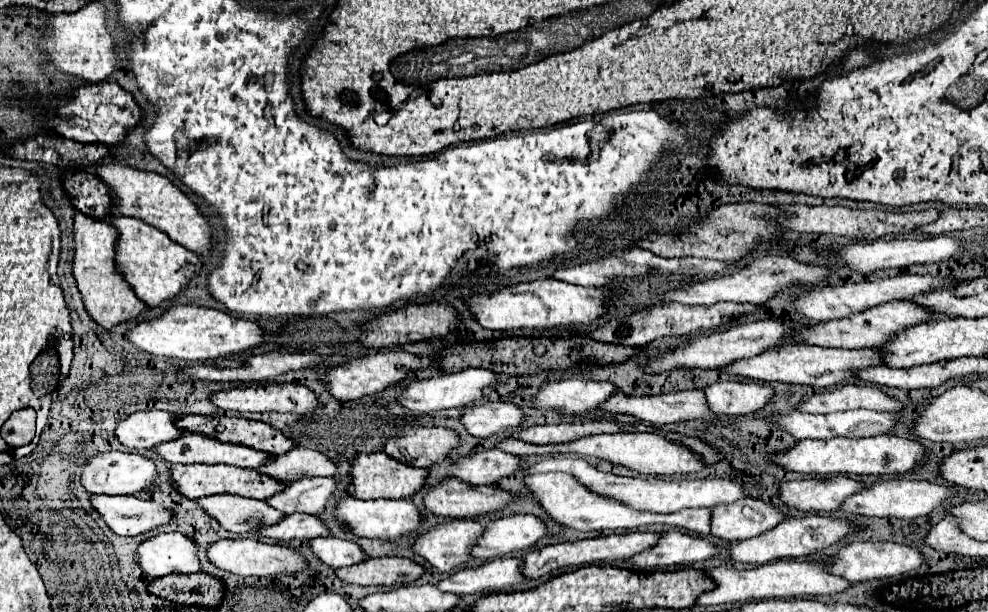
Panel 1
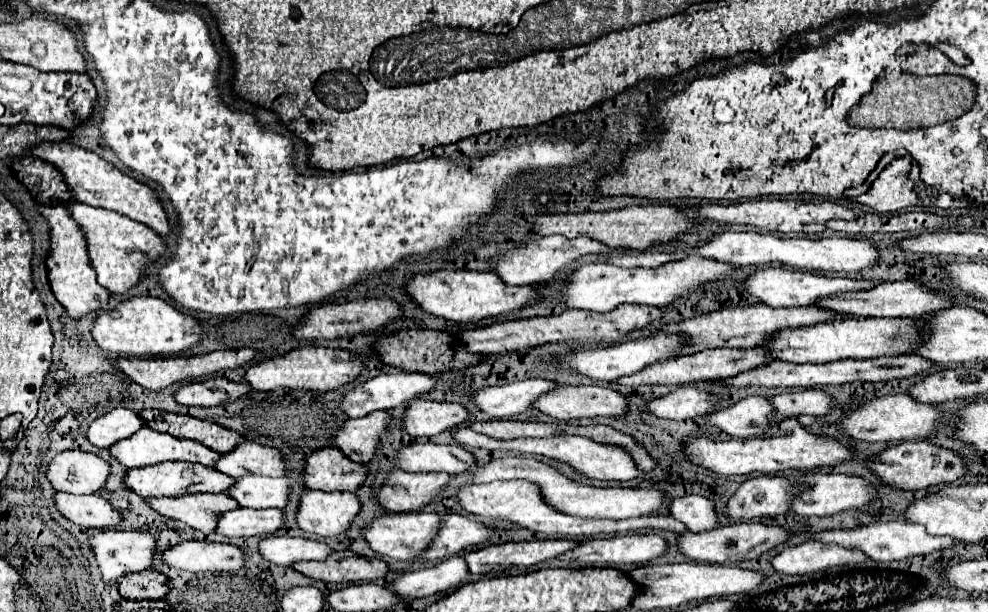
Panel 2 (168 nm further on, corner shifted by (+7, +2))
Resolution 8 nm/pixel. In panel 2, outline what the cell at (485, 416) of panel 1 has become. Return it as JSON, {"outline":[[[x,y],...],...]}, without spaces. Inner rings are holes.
{"outline":[[[413,400],[401,420],[401,428],[413,436],[433,436],[441,434],[445,430],[453,430],[467,422],[469,412],[463,408],[463,404],[451,404],[451,402],[427,402],[427,400]]]}

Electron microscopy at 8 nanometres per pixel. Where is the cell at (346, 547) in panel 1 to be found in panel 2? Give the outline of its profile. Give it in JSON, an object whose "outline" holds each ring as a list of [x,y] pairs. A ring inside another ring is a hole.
{"outline":[[[271,534],[259,542],[259,552],[267,562],[289,566],[297,560],[325,560],[333,550],[323,542]]]}

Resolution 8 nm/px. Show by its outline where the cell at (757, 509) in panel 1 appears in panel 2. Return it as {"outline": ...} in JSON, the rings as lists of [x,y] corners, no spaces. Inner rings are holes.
{"outline":[[[681,496],[669,504],[669,514],[683,522],[691,532],[703,532],[717,528],[717,512],[713,502],[703,496]]]}

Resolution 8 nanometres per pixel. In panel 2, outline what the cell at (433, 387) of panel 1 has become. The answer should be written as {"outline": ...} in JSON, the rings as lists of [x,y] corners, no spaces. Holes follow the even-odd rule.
{"outline":[[[385,372],[385,374],[379,374],[375,378],[369,378],[365,380],[363,384],[355,386],[353,390],[345,392],[343,394],[343,400],[339,404],[339,410],[345,412],[349,418],[359,418],[359,416],[367,416],[375,410],[389,410],[389,408],[395,408],[399,404],[407,404],[409,400],[417,398],[419,394],[423,392],[429,392],[433,386],[435,386],[435,378],[433,376],[427,376],[427,374],[415,374],[415,372]]]}

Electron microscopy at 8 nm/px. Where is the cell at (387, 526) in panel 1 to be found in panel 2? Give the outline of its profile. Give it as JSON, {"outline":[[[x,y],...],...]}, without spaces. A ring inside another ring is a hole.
{"outline":[[[305,490],[299,498],[297,526],[319,536],[347,532],[351,520],[359,514],[361,504],[353,492]]]}

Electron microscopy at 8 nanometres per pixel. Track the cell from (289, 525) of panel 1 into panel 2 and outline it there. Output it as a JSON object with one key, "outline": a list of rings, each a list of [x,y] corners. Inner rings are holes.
{"outline":[[[237,508],[229,510],[227,514],[219,514],[215,532],[223,536],[267,536],[279,530],[283,524],[281,510],[251,510],[251,508]]]}

